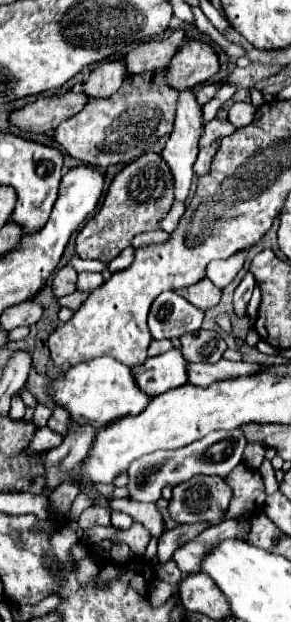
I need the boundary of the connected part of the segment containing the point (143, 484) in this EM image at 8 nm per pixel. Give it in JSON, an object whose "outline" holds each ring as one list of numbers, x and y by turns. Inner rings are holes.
{"outline":[[237,428,237,430,211,432,207,434,207,438,201,438,199,442,193,442,191,446,183,446,183,450,155,450,151,454,145,454,143,458,137,458,135,462,131,462,127,470,129,498,137,502,157,502,165,486,183,484,197,474,215,474,215,476,225,478,241,462,245,444,247,440,243,432]]}

